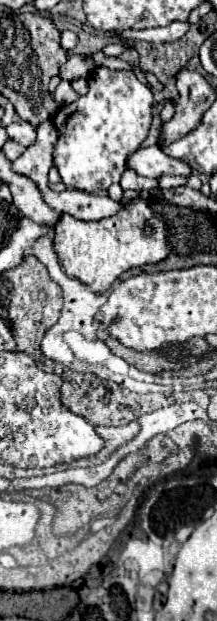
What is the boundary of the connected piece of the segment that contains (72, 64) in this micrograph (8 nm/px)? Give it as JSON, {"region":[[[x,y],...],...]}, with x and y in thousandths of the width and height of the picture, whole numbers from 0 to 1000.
{"region":[[[323,89],[267,121],[286,127],[359,127],[359,124],[406,124],[424,111],[433,111],[433,95],[415,89]]]}

